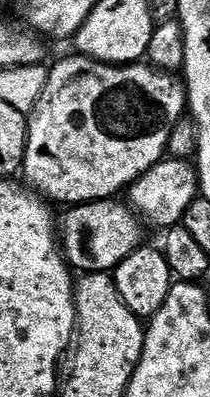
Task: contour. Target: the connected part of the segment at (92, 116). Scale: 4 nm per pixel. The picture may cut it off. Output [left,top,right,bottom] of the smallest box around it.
[22,56,188,204]

